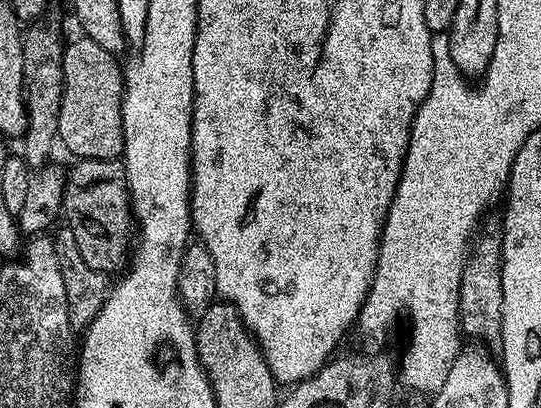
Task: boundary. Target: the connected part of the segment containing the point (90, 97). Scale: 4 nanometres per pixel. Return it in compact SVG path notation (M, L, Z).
M77 37L74 43L65 43L63 57L65 84L59 107L57 139L71 154L83 159L116 160L125 150L121 102L125 96L125 77L118 56L98 43Z

